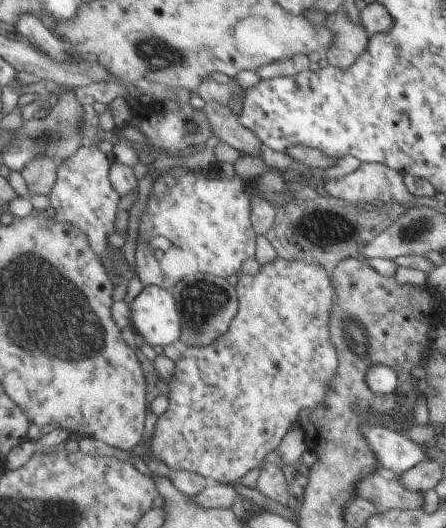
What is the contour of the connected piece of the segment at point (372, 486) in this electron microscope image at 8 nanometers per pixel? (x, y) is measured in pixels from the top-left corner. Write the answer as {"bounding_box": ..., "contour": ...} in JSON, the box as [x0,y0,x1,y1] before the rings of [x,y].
{"bounding_box":[353,465,424,512],"contour":[[[382,465],[353,483],[353,497],[372,503],[379,512],[390,509],[418,510],[424,504],[424,494],[404,489]]]}

